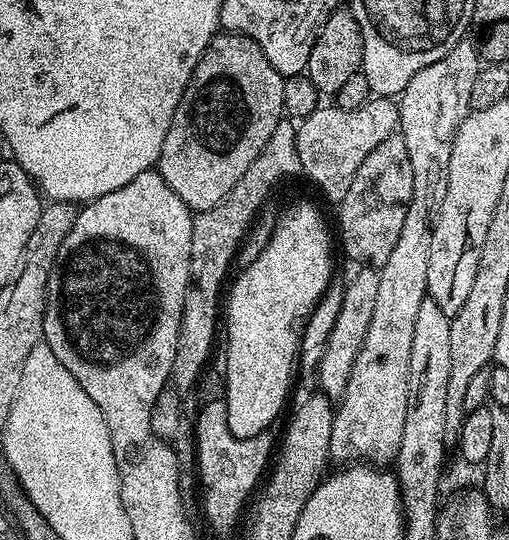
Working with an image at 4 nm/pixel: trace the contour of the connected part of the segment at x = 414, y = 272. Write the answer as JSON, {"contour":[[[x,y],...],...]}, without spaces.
{"contour":[[[465,38],[453,46],[445,58],[437,58],[437,62],[433,62],[433,66],[425,66],[425,70],[417,70],[417,74],[409,78],[409,86],[405,86],[405,90],[397,97],[397,132],[405,138],[405,150],[409,150],[409,162],[413,165],[413,198],[409,202],[409,210],[405,210],[401,238],[397,238],[397,246],[393,246],[389,262],[378,269],[377,303],[373,309],[373,319],[369,322],[369,334],[365,336],[365,346],[353,364],[353,374],[349,374],[349,386],[345,386],[345,394],[335,408],[331,439],[332,461],[370,462],[379,466],[384,463],[382,460],[394,461],[401,446],[401,434],[405,434],[405,410],[409,402],[409,354],[413,350],[413,326],[417,323],[421,302],[428,299],[429,246],[433,246],[437,214],[441,210],[441,202],[445,202],[449,186],[449,157],[453,155],[453,138],[457,138],[461,122],[465,122],[467,115],[473,111],[473,82],[477,82],[480,67],[481,59],[476,45]]]}

